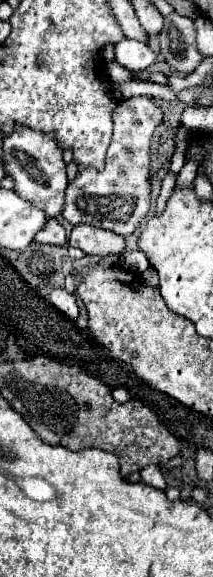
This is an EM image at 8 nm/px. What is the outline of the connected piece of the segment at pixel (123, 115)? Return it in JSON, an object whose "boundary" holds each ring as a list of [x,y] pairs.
{"boundary":[[[130,98],[114,108],[114,136],[106,152],[104,170],[80,168],[76,178],[66,186],[62,216],[72,224],[90,224],[116,232],[132,234],[150,210],[150,152],[156,126],[162,124],[162,108],[152,98]]]}

